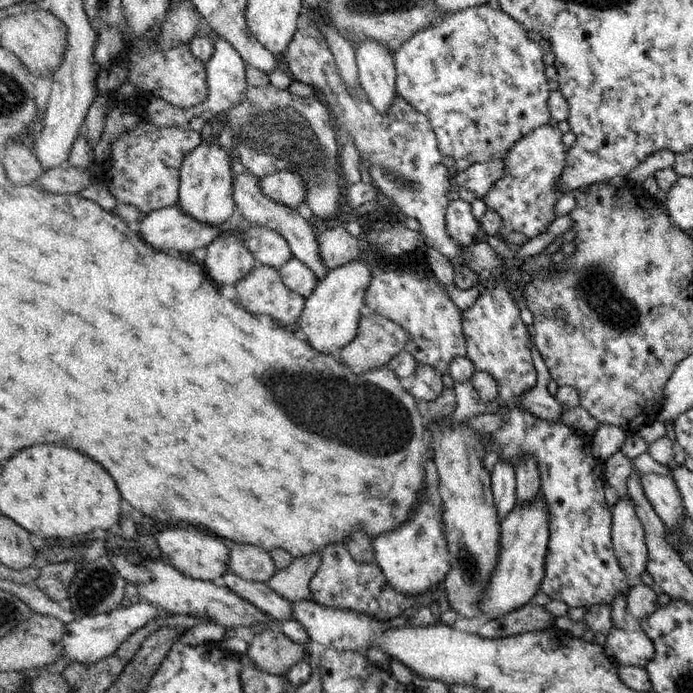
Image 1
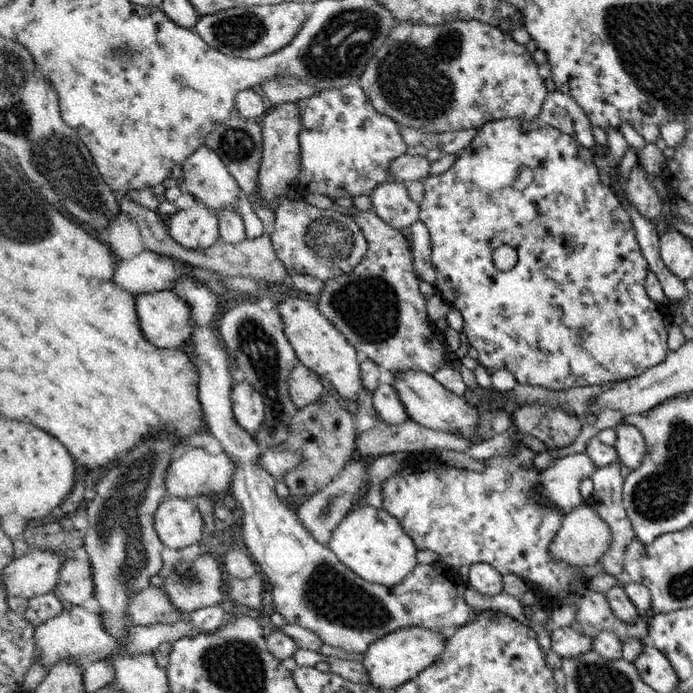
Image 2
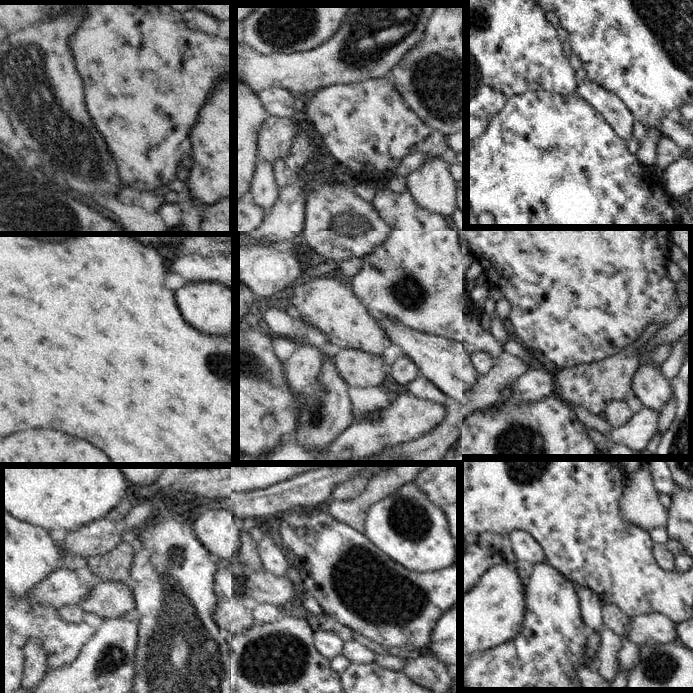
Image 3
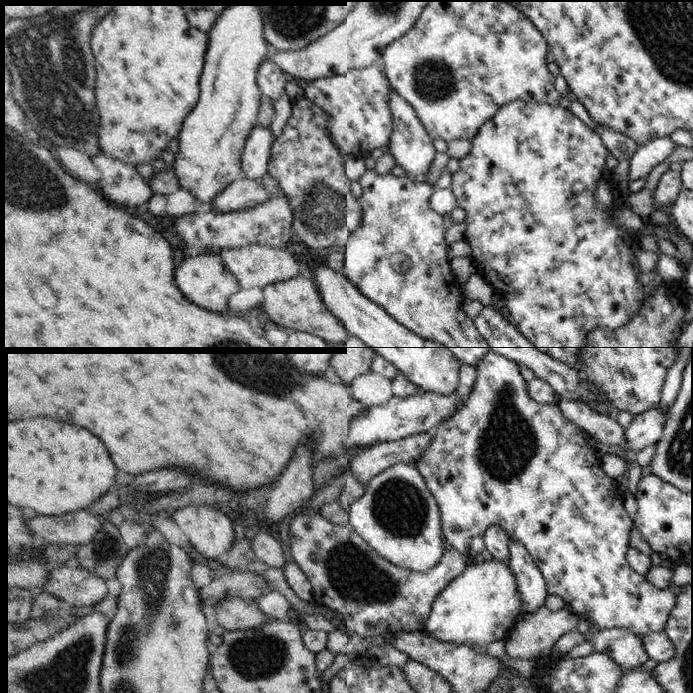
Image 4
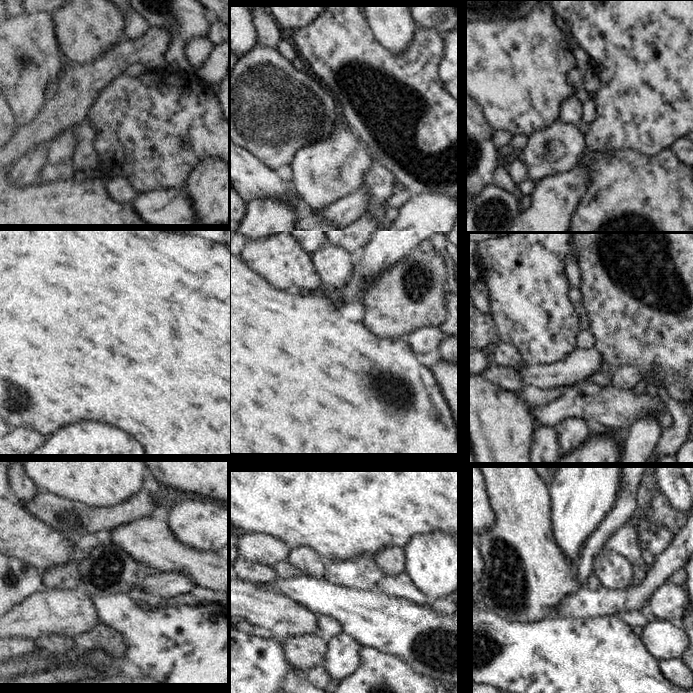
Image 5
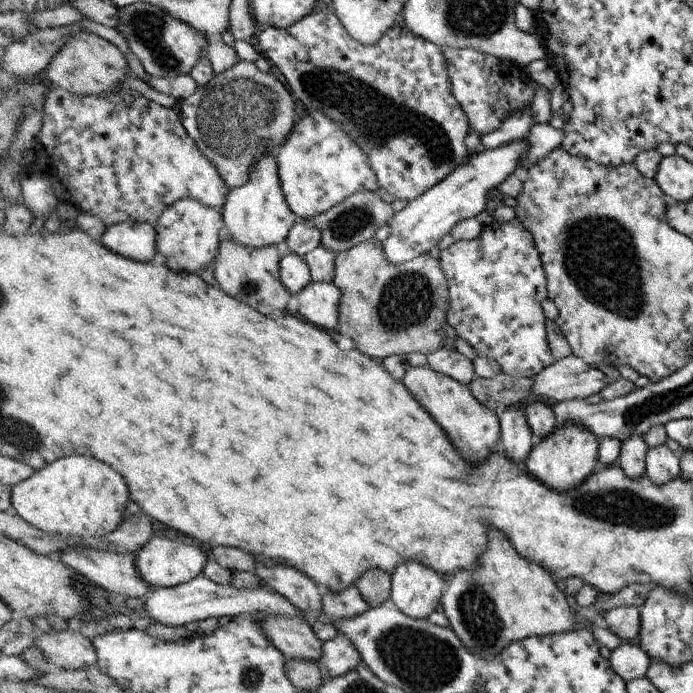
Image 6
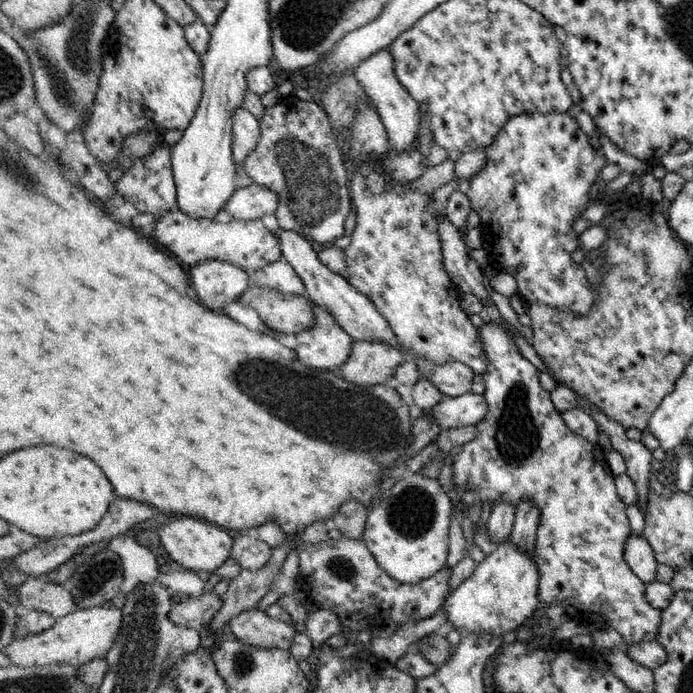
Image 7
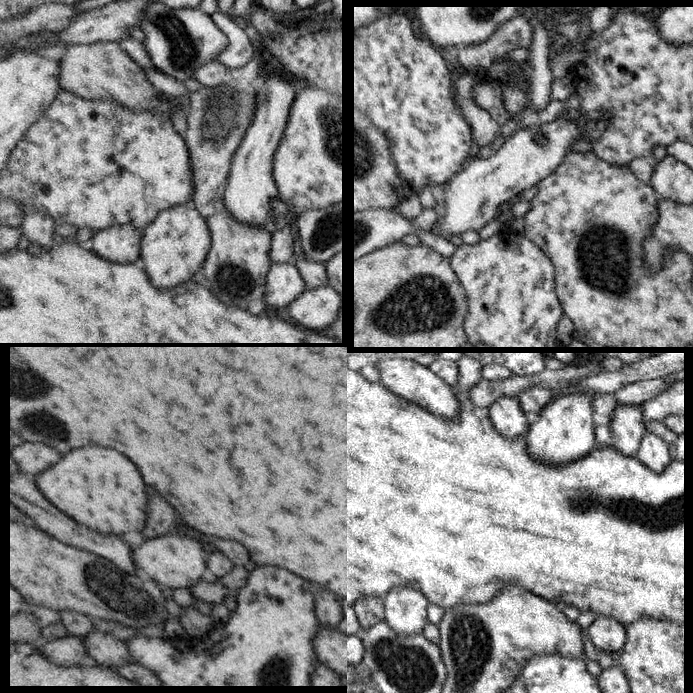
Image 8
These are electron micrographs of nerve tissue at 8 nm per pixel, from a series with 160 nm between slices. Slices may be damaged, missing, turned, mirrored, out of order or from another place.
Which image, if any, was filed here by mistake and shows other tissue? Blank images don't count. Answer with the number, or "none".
none

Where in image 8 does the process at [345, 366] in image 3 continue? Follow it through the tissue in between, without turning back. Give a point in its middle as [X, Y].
[410, 304]

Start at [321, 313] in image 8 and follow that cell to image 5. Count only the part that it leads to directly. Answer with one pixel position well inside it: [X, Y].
[332, 262]

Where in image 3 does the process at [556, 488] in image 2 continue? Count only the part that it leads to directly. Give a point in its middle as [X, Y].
[637, 434]

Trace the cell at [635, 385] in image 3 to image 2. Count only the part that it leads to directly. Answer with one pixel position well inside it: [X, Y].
[631, 446]

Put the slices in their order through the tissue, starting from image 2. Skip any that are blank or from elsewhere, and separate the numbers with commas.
2, 3, 4, 7, 1, 5, 6, 8

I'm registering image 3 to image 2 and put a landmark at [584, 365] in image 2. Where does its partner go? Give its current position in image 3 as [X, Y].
[611, 334]

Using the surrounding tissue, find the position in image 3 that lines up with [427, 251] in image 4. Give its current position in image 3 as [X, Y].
[448, 253]

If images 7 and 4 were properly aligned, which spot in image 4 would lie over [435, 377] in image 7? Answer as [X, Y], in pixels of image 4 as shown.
[426, 371]

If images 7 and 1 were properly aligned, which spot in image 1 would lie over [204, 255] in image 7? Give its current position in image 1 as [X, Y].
[208, 248]

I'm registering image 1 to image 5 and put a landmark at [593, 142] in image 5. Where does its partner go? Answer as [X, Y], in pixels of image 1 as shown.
[559, 162]

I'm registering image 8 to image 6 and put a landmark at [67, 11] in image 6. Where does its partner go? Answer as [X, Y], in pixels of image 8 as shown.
[59, 9]

